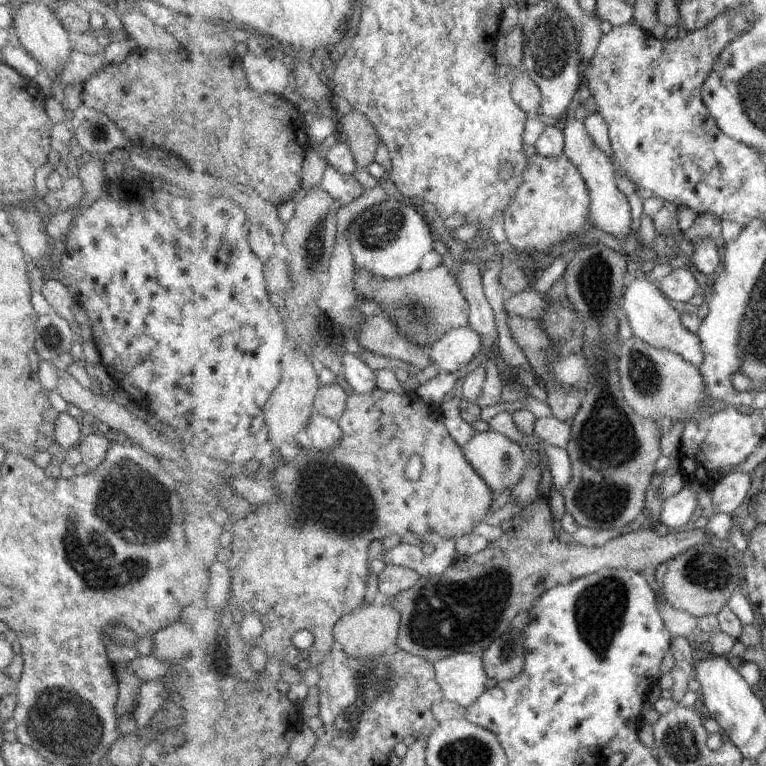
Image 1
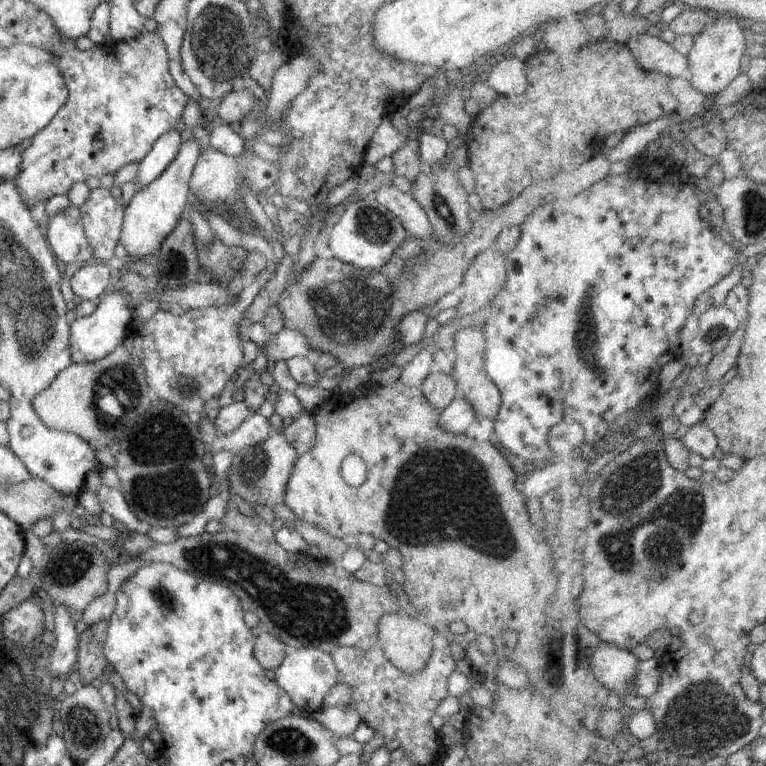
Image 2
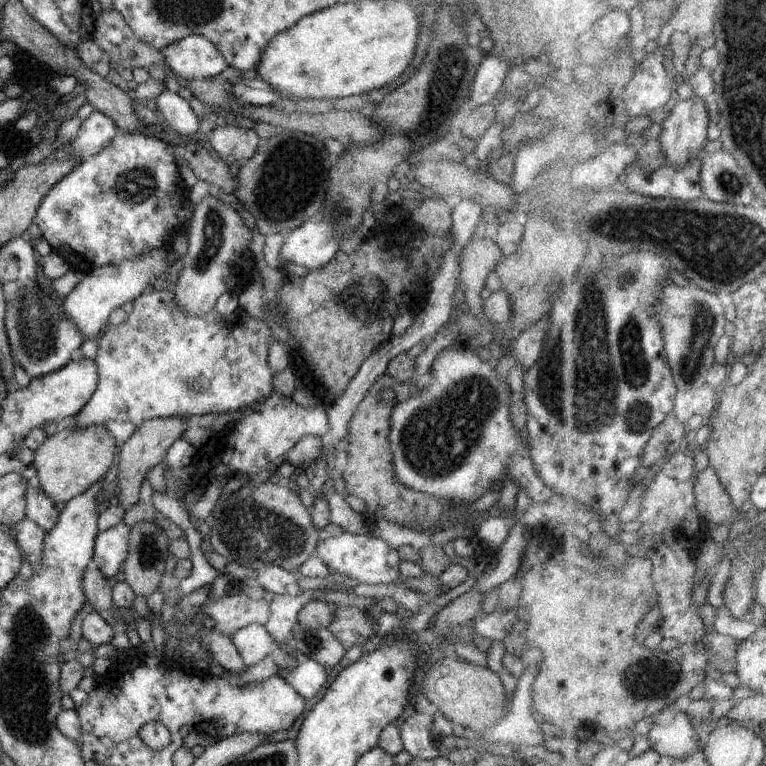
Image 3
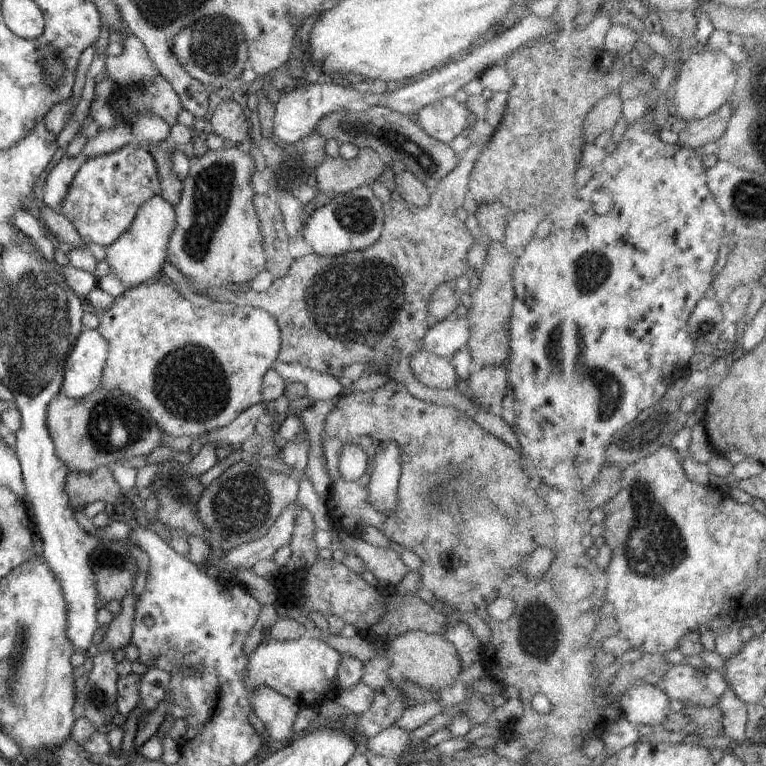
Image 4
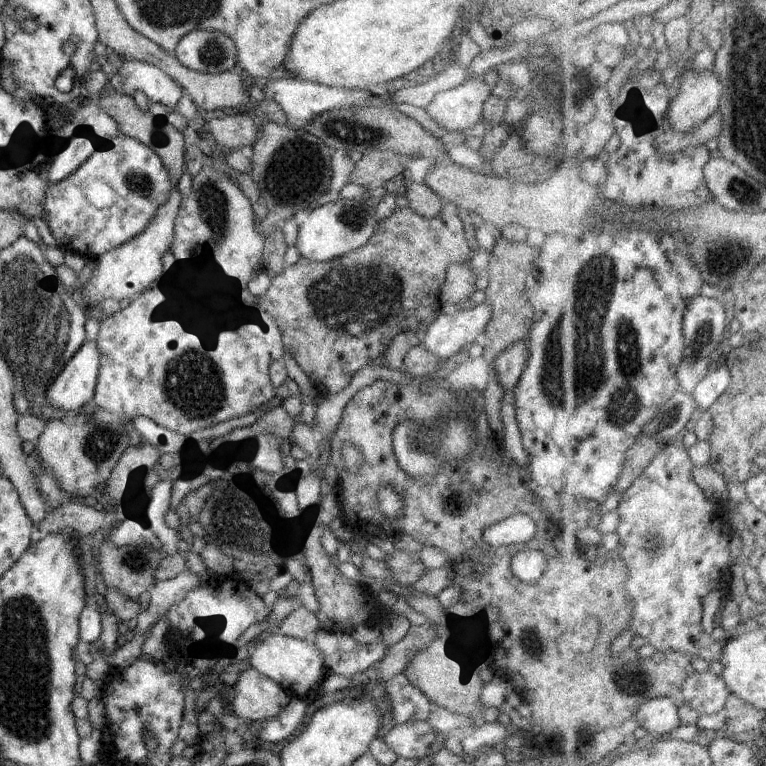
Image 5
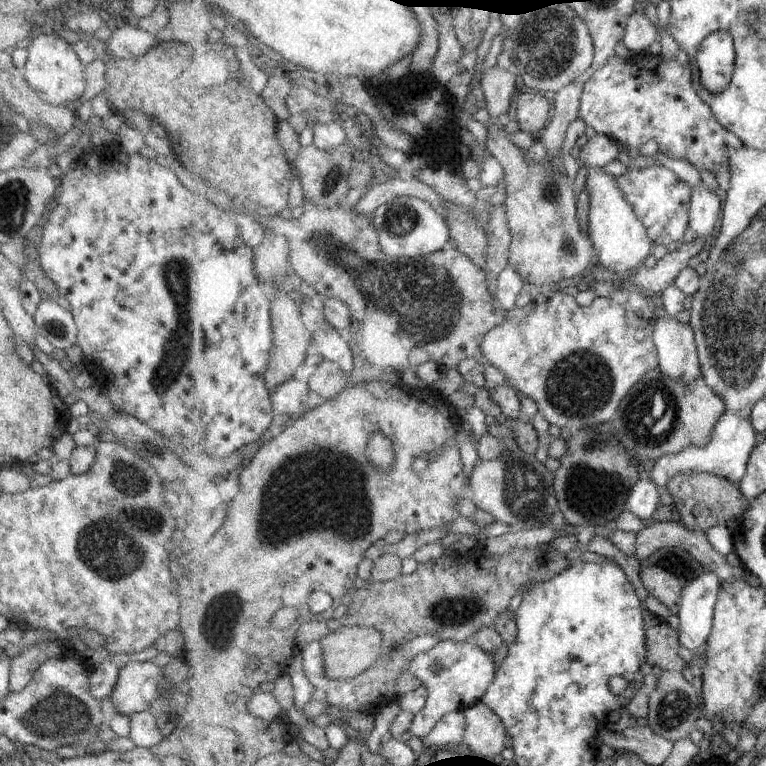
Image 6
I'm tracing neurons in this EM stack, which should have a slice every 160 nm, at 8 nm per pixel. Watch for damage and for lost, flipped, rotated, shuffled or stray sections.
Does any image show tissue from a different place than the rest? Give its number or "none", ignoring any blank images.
none

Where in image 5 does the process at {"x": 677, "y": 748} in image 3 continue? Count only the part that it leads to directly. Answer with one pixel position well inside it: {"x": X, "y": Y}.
{"x": 661, "y": 716}

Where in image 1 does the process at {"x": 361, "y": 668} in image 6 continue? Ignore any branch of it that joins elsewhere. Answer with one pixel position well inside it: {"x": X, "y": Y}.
{"x": 367, "y": 632}

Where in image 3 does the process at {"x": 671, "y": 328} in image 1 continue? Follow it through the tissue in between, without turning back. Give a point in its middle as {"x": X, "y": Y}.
{"x": 53, "y": 397}

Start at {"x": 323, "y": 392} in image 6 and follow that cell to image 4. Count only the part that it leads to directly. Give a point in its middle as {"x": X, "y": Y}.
{"x": 433, "y": 371}

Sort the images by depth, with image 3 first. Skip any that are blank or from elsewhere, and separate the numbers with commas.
3, 5, 4, 6, 2, 1

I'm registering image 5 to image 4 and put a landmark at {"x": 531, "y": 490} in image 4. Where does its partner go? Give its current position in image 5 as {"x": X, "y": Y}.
{"x": 531, "y": 490}

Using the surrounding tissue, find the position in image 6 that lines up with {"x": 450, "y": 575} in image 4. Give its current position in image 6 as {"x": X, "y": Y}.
{"x": 315, "y": 575}

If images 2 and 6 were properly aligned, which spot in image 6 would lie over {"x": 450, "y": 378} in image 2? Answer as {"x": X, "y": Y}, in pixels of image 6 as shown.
{"x": 315, "y": 378}

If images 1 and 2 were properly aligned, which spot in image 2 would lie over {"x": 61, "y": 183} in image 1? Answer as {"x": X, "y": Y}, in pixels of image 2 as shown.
{"x": 704, "y": 183}

